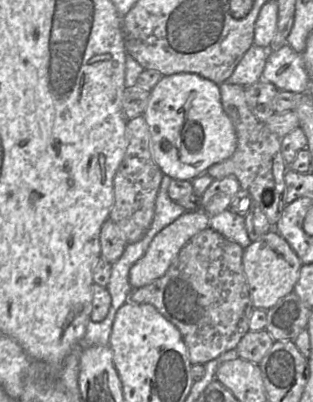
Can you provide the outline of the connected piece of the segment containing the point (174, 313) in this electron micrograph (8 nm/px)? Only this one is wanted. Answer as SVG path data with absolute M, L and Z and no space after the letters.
M207 228L193 236L180 250L166 273L152 283L133 289L128 300L154 306L180 331L192 364L202 364L235 349L242 337L250 331L249 320L254 309L242 263L243 248Z

